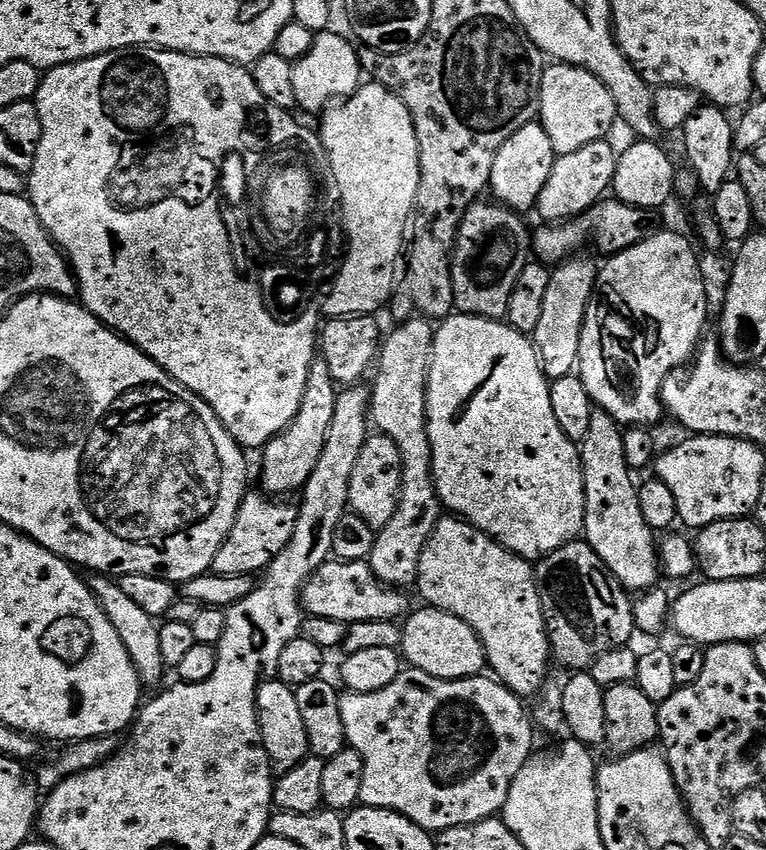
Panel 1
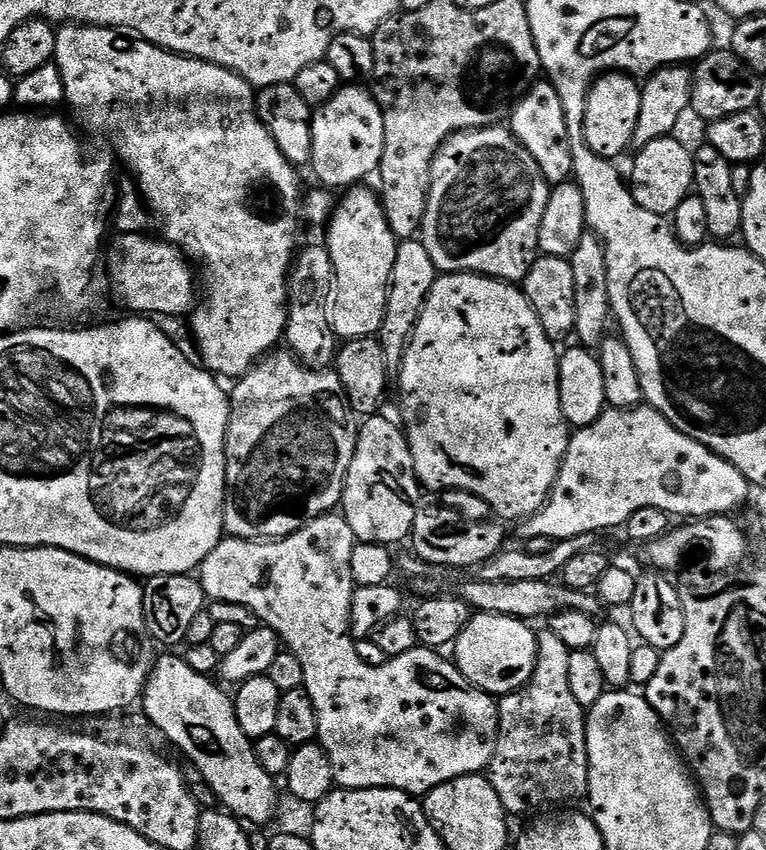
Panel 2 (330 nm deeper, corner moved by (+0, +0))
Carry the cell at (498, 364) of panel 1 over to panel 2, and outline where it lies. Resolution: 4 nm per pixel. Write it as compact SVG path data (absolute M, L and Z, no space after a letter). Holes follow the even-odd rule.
M475 272L437 275L430 294L424 299L424 309L420 312L408 347L404 350L404 361L399 366L398 375L401 386L408 388L408 393L404 396L408 409L404 412L403 423L407 425L406 435L414 458L414 470L425 489L433 488L434 491L440 492L443 488L457 488L460 492L469 492L470 495L485 500L504 522L523 522L548 501L552 488L556 485L570 435L570 426L562 414L560 401L560 358L557 345L548 337L546 330L542 330L542 322L538 322L534 306L530 306L523 291L515 283L494 280L491 276L477 276Z

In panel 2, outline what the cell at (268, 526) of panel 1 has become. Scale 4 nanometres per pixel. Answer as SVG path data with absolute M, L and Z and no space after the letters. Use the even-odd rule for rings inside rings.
M273 351L264 357L259 364L254 365L249 372L235 381L236 389L230 392L230 407L228 409L228 437L224 443L226 450L226 491L224 494L224 531L229 537L238 540L281 540L283 536L294 534L302 530L304 525L319 516L327 516L332 508L344 499L344 483L346 474L350 470L350 462L354 458L358 424L354 419L352 407L348 404L348 397L344 394L344 387L334 370L315 372L300 363L291 351Z

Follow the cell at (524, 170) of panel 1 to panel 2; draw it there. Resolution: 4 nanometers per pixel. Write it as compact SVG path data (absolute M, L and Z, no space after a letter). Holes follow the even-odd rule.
M551 82L533 84L532 89L518 101L516 107L510 113L510 131L518 137L523 148L530 150L530 158L534 158L534 162L538 162L538 166L549 185L563 184L572 176L572 147L568 141L566 114L562 110L562 98Z

